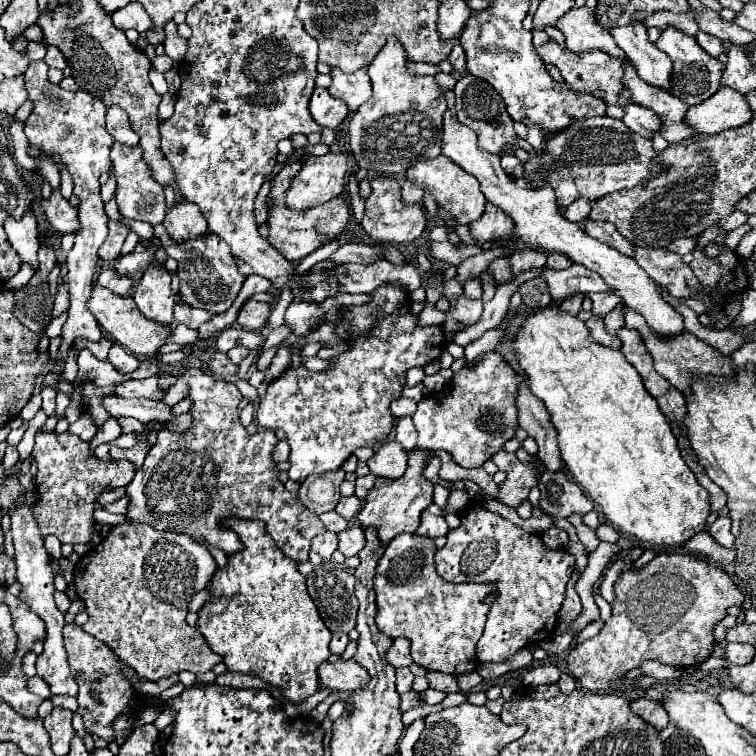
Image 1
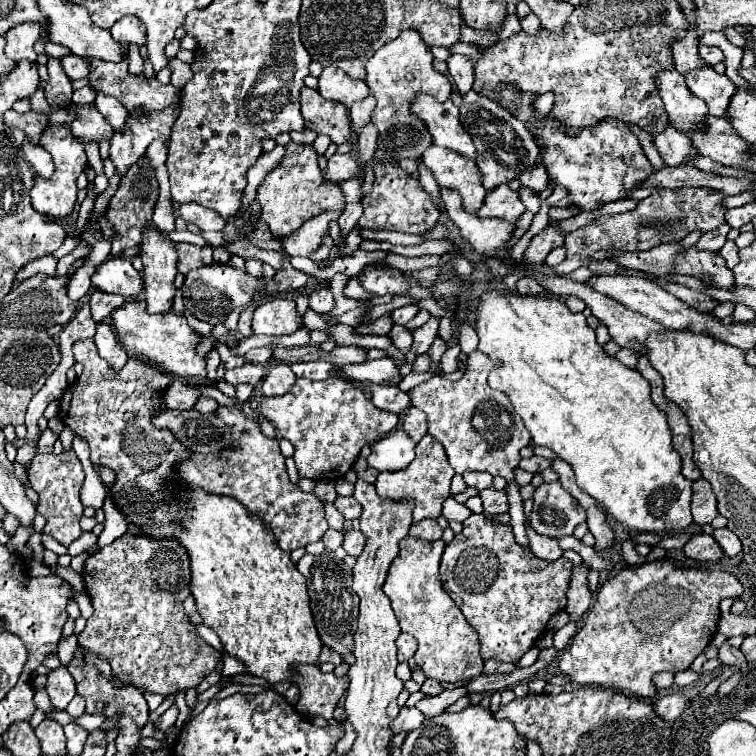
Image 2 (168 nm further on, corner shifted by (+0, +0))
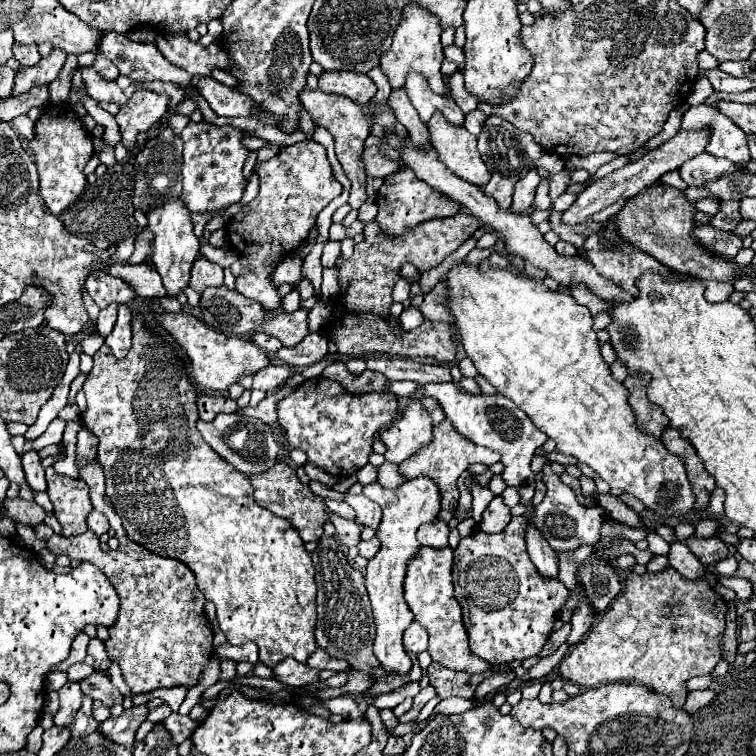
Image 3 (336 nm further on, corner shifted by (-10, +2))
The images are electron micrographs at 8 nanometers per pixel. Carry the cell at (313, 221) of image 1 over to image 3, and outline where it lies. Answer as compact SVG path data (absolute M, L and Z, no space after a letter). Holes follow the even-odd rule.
M302 141L290 147L284 147L276 157L264 161L258 167L258 175L260 175L260 193L258 197L250 203L244 205L228 223L226 231L228 231L228 239L230 243L240 251L240 257L244 261L246 273L242 273L240 277L236 277L236 289L240 293L244 293L244 297L250 297L254 301L258 301L264 309L272 311L280 307L280 297L278 297L278 289L272 285L272 273L262 273L262 257L278 257L278 255L286 255L290 251L294 251L306 237L310 227L316 223L316 215L334 199L342 193L342 185L336 181L330 161L326 157L326 147L316 143L316 141Z

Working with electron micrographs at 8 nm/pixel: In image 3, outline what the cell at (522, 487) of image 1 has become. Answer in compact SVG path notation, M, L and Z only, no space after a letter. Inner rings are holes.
M496 495L482 515L480 529L486 533L498 533L508 525L508 521L510 521L510 507L506 507L504 499Z

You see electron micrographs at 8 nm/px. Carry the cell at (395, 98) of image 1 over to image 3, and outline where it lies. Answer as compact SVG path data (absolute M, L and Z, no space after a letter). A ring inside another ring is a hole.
M416 3L406 5L406 15L404 15L404 19L400 21L400 25L394 33L392 47L380 59L380 67L382 67L384 75L388 77L392 91L404 87L404 79L406 79L408 71L418 71L428 79L430 89L434 93L442 93L442 95L450 93L448 85L444 81L444 75L440 73L440 65L444 61L444 53L442 53L442 47L440 47L440 33L442 33L442 29L440 29L440 25L438 25L438 21L432 13L418 7Z

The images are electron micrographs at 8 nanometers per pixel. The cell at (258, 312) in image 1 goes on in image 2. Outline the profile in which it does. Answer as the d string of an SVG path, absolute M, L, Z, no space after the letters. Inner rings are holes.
M268 299L256 307L252 317L252 329L260 335L290 335L302 327L302 317L296 311L296 301L292 299Z

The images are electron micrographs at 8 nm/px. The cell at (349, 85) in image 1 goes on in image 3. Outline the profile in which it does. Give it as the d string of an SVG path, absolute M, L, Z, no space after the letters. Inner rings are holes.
M326 71L320 77L320 89L324 93L344 95L360 105L368 103L376 93L376 85L368 75L360 75L352 71Z

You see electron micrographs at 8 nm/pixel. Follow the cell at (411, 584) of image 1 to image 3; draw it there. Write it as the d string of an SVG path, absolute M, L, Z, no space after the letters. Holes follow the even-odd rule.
M420 547L416 557L408 561L408 571L404 579L404 599L414 613L414 621L418 621L430 635L430 645L428 653L432 661L452 669L452 671L464 671L464 673L484 673L490 669L490 663L476 657L470 651L468 645L468 629L462 623L462 607L454 599L454 589L452 589L452 559L454 559L454 549L452 547L442 547L442 549L432 549L432 547Z

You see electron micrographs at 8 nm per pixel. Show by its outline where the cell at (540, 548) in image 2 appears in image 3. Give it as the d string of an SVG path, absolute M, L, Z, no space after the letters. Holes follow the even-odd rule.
M578 547L574 549L572 553L570 551L560 551L556 553L558 557L558 579L564 581L564 585L570 589L570 599L568 599L568 605L564 607L564 611L560 613L562 621L568 621L572 611L574 611L574 605L576 605L576 571L580 567L580 563L590 557L594 553L592 547Z

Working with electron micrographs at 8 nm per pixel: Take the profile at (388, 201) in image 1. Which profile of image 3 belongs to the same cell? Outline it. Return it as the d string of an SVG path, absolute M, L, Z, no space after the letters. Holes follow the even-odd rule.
M400 169L384 177L384 183L376 193L376 205L378 205L376 223L390 235L402 235L408 229L414 229L422 221L434 217L450 217L456 215L456 211L460 211L460 207L452 199L444 197L442 193L436 193L436 189L418 179L412 169Z

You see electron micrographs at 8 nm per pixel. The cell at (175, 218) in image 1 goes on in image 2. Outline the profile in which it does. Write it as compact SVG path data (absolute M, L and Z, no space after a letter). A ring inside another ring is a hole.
M178 243L178 271L186 275L188 271L194 271L198 267L206 267L206 263L212 263L212 249L210 247L196 247L188 243Z

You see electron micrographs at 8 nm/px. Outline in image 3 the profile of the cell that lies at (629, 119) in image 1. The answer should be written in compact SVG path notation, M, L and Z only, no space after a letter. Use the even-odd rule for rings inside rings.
M700 153L694 159L688 159L682 167L680 167L680 175L688 185L704 185L704 181L708 179L716 179L724 173L732 173L736 171L736 165L732 165L732 161L724 159L724 157L714 157L710 153Z

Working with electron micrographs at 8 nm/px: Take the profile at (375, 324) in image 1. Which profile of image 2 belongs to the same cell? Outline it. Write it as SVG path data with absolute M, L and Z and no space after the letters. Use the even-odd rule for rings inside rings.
M296 379L294 387L282 397L264 397L260 415L268 419L288 439L296 453L294 461L300 477L306 479L342 479L354 465L364 445L372 445L398 425L396 413L386 413L370 403L370 397L344 379Z

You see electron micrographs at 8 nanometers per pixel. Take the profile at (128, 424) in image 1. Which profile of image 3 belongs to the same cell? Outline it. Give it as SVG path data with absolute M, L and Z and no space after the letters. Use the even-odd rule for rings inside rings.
M134 319L134 345L132 345L128 357L118 361L112 355L112 351L108 349L108 345L102 345L94 353L94 361L96 363L94 363L92 370L87 375L86 383L84 383L86 411L80 413L80 421L84 421L82 425L86 425L98 437L98 461L100 461L104 475L106 475L106 497L114 505L116 513L122 517L122 523L124 523L128 537L132 541L144 545L146 549L158 553L158 555L168 555L168 557L176 557L176 559L184 561L194 571L200 591L204 593L204 597L208 601L212 601L216 605L218 625L224 631L230 645L254 641L260 649L260 661L268 667L278 665L288 655L294 655L296 661L306 663L306 659L318 647L316 637L314 637L314 631L316 631L314 629L316 627L316 583L314 583L314 565L312 565L310 553L306 551L304 541L300 539L296 529L292 529L292 525L288 525L288 521L276 517L268 509L262 509L260 505L254 503L254 497L252 497L254 489L252 489L248 477L242 475L240 471L236 471L234 467L230 467L222 457L216 457L216 453L212 453L212 449L208 449L208 443L202 441L200 431L196 429L196 421L198 421L196 389L192 387L192 383L188 379L184 361L162 339L158 339L152 331L148 331L142 325L142 321L138 321L138 319Z

